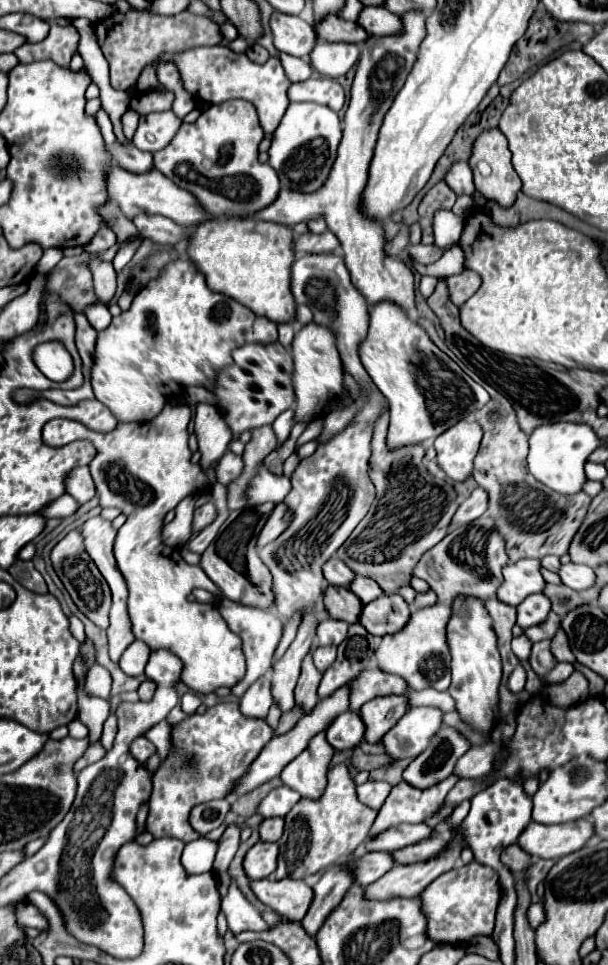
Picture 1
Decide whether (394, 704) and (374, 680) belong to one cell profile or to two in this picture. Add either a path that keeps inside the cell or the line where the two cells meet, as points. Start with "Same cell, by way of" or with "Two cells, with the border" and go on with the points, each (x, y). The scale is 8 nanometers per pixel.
Two cells, with the border (359, 712), (361, 706), (364, 705), (364, 703), (372, 701), (372, 699), (376, 699), (376, 697), (385, 697), (386, 695), (407, 694)

